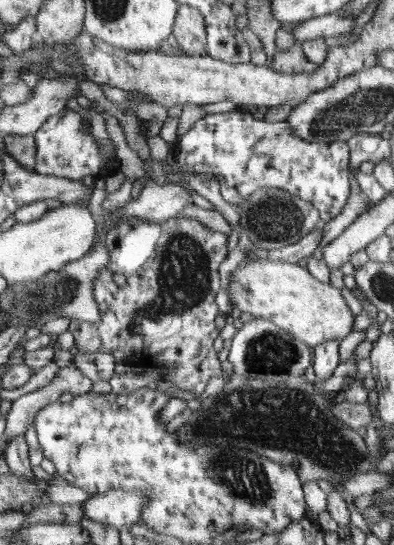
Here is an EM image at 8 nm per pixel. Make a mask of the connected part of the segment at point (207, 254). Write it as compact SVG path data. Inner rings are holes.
M180 214L176 218L171 217L162 222L147 221L139 217L123 219L115 229L109 231L105 239L109 246L111 263L107 269L101 271L93 289L101 308L101 321L89 323L75 319L68 326L78 351L110 353L115 349L122 350L131 360L137 360L148 370L168 370L168 381L177 388L204 397L204 391L213 377L225 377L215 349L215 339L220 336L215 319L221 313L215 297L223 289L219 267L227 259L229 252L227 238L226 234L214 231L198 220ZM115 273L121 273L126 277L125 286L115 284Z

